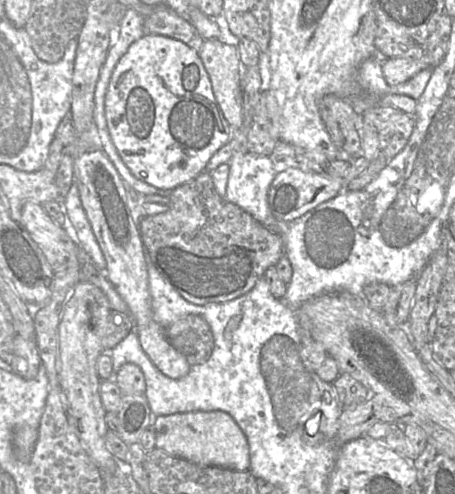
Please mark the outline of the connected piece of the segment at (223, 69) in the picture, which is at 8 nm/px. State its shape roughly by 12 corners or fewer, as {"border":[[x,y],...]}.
{"border":[[204,39],[197,51],[229,125],[242,122],[236,45]]}

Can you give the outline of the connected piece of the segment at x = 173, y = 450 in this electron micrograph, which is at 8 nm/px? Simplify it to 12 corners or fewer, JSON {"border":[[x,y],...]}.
{"border":[[224,411],[155,417],[156,448],[249,471],[247,438]]}

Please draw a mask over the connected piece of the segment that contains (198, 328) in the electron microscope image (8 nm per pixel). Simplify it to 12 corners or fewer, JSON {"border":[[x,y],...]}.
{"border":[[189,314],[166,327],[166,336],[191,367],[214,348],[211,328]]}

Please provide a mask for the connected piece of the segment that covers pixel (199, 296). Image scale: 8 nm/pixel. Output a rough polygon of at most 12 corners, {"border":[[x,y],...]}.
{"border":[[210,172],[138,224],[189,303],[248,293],[284,240]]}

